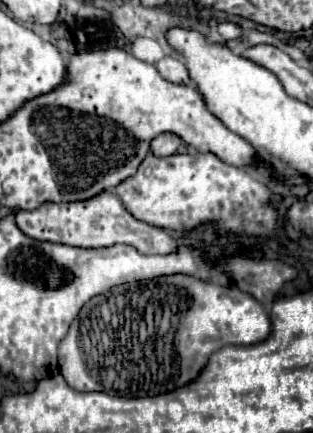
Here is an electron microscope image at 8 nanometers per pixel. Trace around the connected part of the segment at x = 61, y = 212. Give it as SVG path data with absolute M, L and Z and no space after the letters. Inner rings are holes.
M106 190L86 202L68 202L68 204L54 204L44 202L36 210L18 210L16 212L16 224L20 230L34 238L34 240L48 240L68 246L80 246L80 248L100 248L100 246L112 246L112 244L130 244L138 248L144 254L168 254L178 244L172 236L168 236L162 228L150 226L142 220L136 220L122 200L116 196L114 190Z

